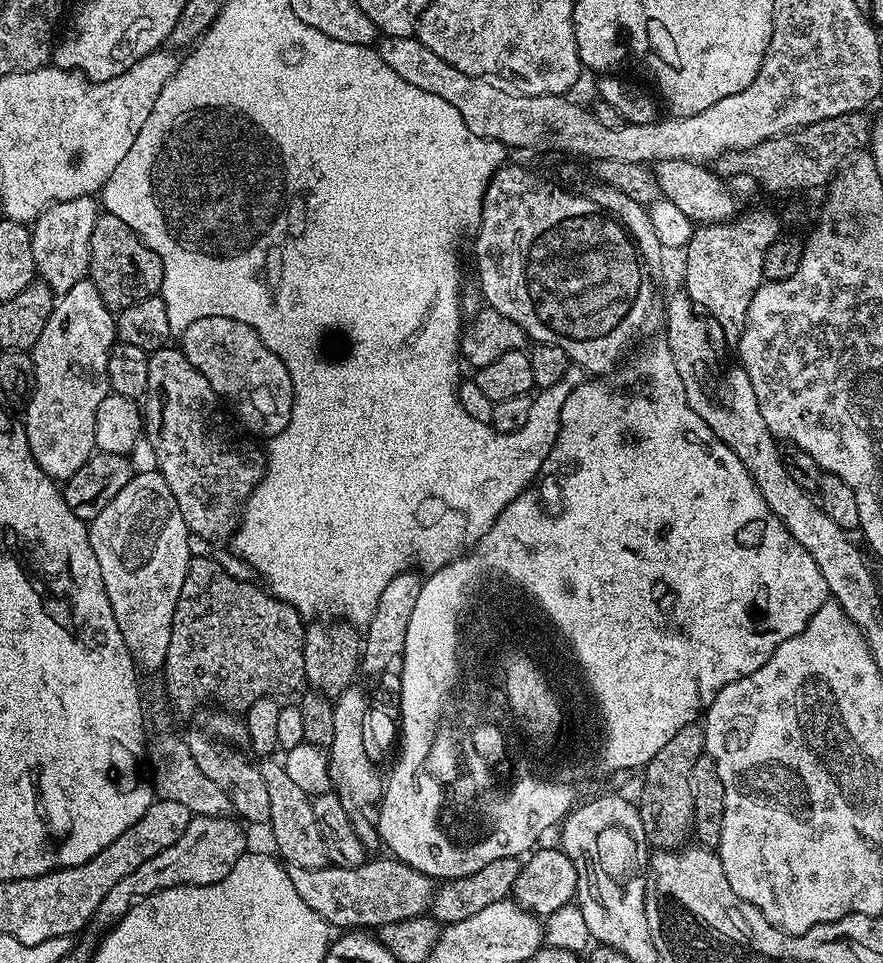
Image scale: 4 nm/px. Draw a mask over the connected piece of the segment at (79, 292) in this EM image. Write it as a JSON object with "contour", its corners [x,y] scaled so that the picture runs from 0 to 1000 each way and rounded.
{"contour":[[[102,289],[89,291],[79,301],[75,301],[60,315],[59,325],[48,343],[43,355],[34,363],[39,376],[39,402],[29,421],[32,429],[25,432],[29,447],[29,455],[34,463],[34,471],[39,471],[39,480],[57,497],[75,501],[110,468],[106,455],[106,438],[111,430],[111,422],[116,422],[116,413],[125,410],[122,401],[122,377],[127,367],[127,358],[133,356],[131,330],[128,321],[111,305],[111,297]]]}

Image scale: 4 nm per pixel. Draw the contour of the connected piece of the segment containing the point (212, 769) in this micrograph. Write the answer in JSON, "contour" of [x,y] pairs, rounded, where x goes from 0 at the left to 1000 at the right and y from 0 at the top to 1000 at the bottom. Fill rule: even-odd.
{"contour":[[[245,733],[228,734],[216,740],[215,747],[217,747],[217,753],[213,756],[211,772],[215,783],[220,783],[220,791],[224,795],[224,800],[229,800],[229,804],[233,804],[233,808],[238,808],[238,812],[243,812],[247,820],[251,820],[251,825],[256,825],[256,829],[260,829],[263,843],[273,853],[280,854],[282,857],[284,857],[283,855],[302,857],[306,849],[306,828],[301,826],[301,812],[297,812],[294,794],[283,780],[281,758],[275,747],[262,738],[250,737]]]}

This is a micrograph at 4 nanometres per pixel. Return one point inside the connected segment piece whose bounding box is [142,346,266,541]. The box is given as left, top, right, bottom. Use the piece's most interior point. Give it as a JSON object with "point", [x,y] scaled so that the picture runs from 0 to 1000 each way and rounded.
{"point":[239,488]}

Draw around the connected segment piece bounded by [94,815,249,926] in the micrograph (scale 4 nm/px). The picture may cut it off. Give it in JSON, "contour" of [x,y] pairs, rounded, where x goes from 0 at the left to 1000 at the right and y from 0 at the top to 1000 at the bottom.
{"contour":[[[219,847],[215,858],[197,879],[188,879],[183,887],[174,887],[170,895],[161,895],[156,903],[143,908],[134,920],[125,920],[125,928],[116,933],[106,952],[108,958],[126,962],[145,948],[156,933],[182,926],[197,920],[233,920],[256,912],[260,903],[282,880],[276,869],[277,857],[271,850],[257,847]]]}

